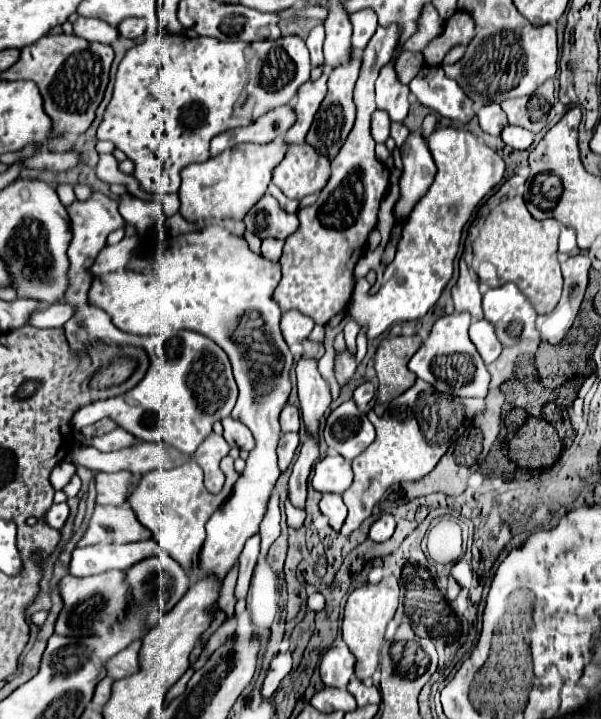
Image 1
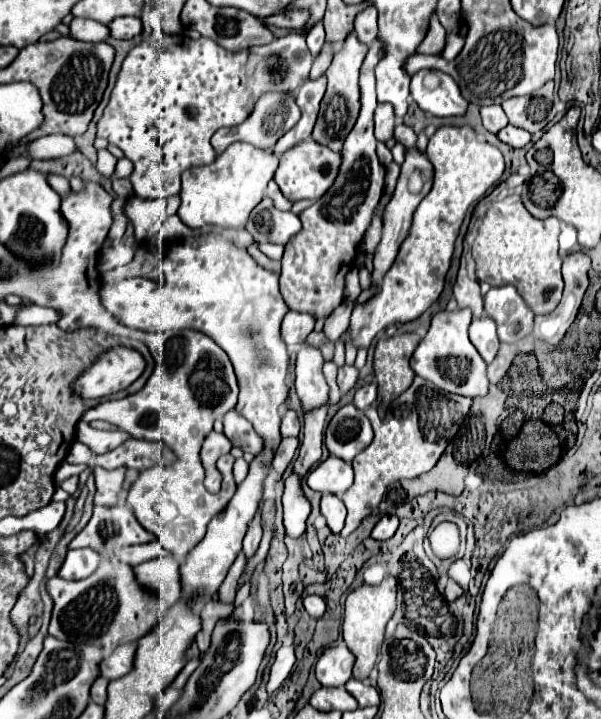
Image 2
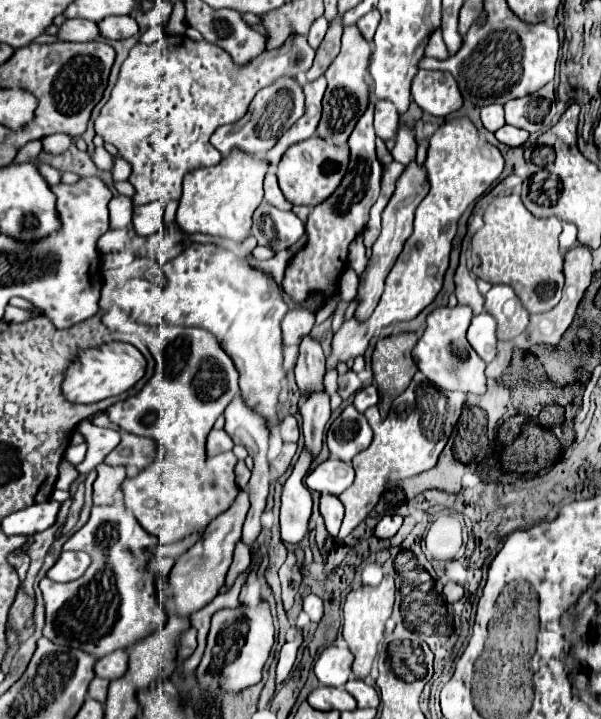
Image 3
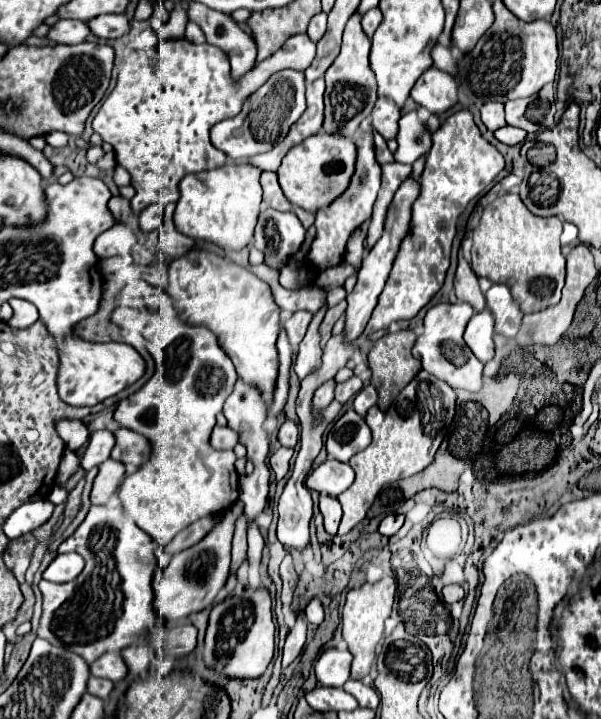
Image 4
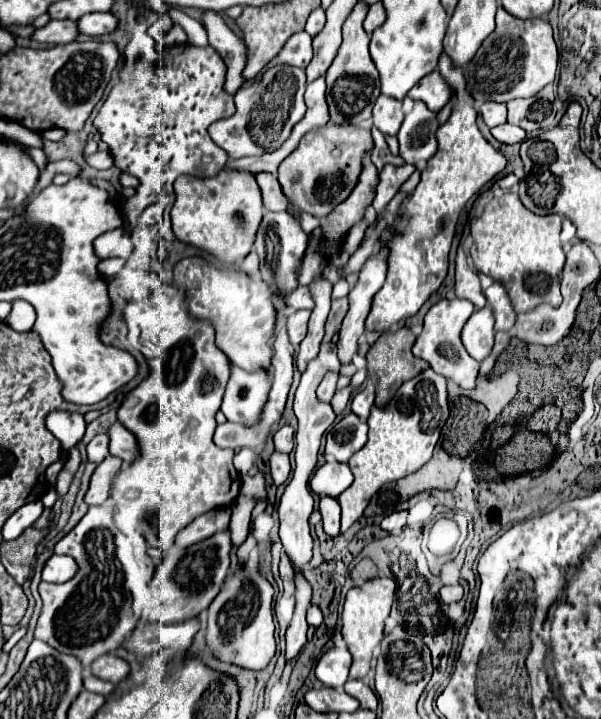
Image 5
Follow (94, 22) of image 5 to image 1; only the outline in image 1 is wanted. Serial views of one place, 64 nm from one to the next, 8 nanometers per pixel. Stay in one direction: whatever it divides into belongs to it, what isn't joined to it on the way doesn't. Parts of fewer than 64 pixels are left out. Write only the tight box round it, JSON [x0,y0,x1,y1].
[118,18,148,38]

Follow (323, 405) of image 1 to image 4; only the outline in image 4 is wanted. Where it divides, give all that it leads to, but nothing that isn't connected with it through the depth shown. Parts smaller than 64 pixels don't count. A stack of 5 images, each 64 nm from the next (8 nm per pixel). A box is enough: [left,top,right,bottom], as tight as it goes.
[294,306,326,380]

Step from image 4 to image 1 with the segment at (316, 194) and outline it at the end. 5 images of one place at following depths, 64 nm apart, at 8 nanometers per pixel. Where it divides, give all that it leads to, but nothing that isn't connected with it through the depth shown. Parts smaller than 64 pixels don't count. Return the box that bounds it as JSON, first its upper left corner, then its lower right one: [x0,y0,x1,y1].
[272,144,330,198]

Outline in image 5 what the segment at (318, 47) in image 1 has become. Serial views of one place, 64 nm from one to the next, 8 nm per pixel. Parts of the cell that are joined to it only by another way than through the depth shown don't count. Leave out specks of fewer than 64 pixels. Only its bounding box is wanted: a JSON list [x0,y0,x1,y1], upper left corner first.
[306,8,326,36]

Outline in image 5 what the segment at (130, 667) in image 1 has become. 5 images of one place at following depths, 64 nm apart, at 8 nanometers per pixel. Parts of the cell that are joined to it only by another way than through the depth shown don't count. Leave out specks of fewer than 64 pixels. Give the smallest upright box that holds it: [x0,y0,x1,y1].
[90,654,130,684]

